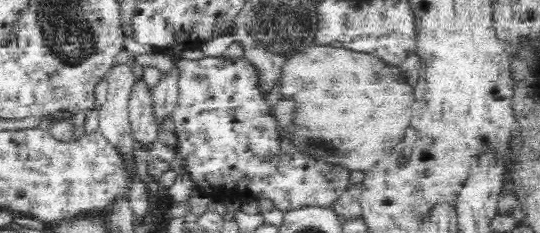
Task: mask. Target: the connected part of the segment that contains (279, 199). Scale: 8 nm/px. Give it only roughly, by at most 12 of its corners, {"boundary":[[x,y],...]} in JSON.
{"boundary":[[242,58],[179,59],[176,153],[215,201],[328,208]]}

